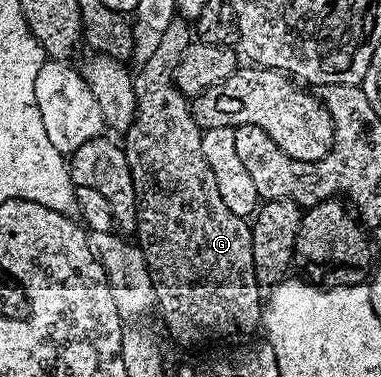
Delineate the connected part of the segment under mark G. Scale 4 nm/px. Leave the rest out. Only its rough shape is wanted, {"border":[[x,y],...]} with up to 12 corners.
{"border":[[175,18],[123,133],[156,308],[184,348],[262,324],[252,229],[202,154]]}

